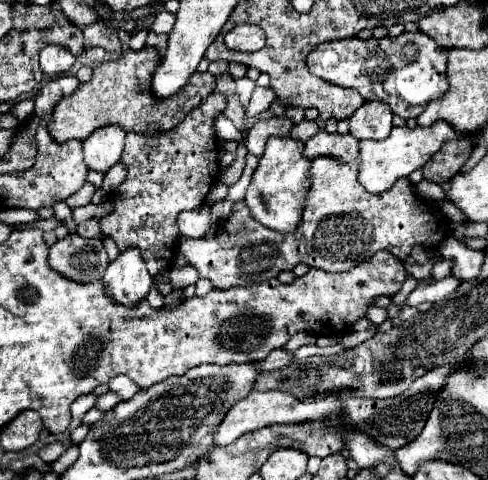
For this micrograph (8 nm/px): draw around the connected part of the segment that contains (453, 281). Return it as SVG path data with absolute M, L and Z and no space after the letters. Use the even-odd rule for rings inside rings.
M446 276L442 280L434 280L432 284L420 282L406 298L406 306L418 306L420 302L440 302L448 298L462 280L456 276Z

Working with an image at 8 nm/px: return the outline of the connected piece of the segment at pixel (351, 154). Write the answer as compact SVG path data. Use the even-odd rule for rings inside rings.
M318 130L314 136L304 146L304 156L306 158L316 158L320 154L326 156L336 156L344 162L356 160L358 158L358 140L352 134L330 134L326 130Z

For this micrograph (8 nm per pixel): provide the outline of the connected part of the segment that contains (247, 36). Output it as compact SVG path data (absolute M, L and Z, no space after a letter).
M236 26L226 34L226 46L232 50L244 50L244 52L254 52L264 46L266 36L262 34L262 28L256 26Z

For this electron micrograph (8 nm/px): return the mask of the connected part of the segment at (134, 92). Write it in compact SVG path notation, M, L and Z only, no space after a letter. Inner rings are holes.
M118 30L118 37L122 45L122 56L116 62L102 62L94 68L92 80L84 82L76 88L74 94L62 98L54 106L54 130L52 136L56 142L66 142L70 138L84 140L96 128L118 124L126 132L142 132L154 134L158 130L170 130L174 124L180 124L184 116L196 108L206 96L214 90L216 78L208 72L192 74L188 84L182 86L174 96L156 98L152 92L152 76L160 64L160 52L152 46L142 50L132 50L129 46L130 33Z

